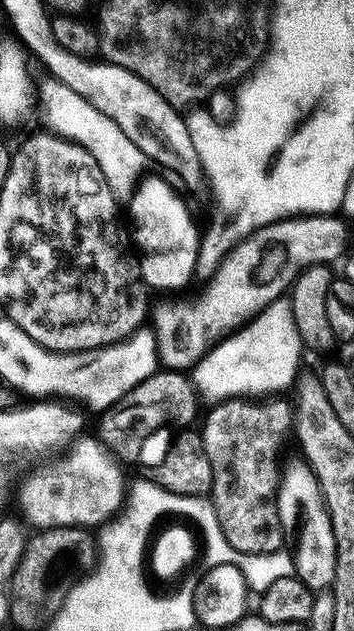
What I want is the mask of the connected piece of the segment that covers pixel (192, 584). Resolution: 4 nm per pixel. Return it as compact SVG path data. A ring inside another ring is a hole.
M183 510L155 514L155 522L147 526L147 538L143 538L143 558L139 558L139 566L143 566L143 586L151 590L151 598L175 598L175 594L183 594L183 590L187 590L187 594L195 594L199 575L206 572L208 565L197 541L194 522L188 514Z

